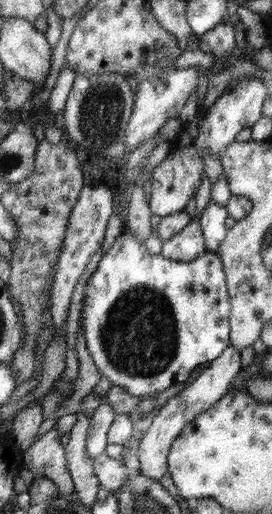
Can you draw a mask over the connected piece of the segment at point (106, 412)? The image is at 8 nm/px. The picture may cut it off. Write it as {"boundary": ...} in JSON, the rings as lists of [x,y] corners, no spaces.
{"boundary":[[[100,397],[100,401],[100,406],[90,417],[87,430],[86,454],[90,455],[92,460],[105,453],[108,444],[107,434],[116,416],[115,410],[107,404],[105,397]]]}

